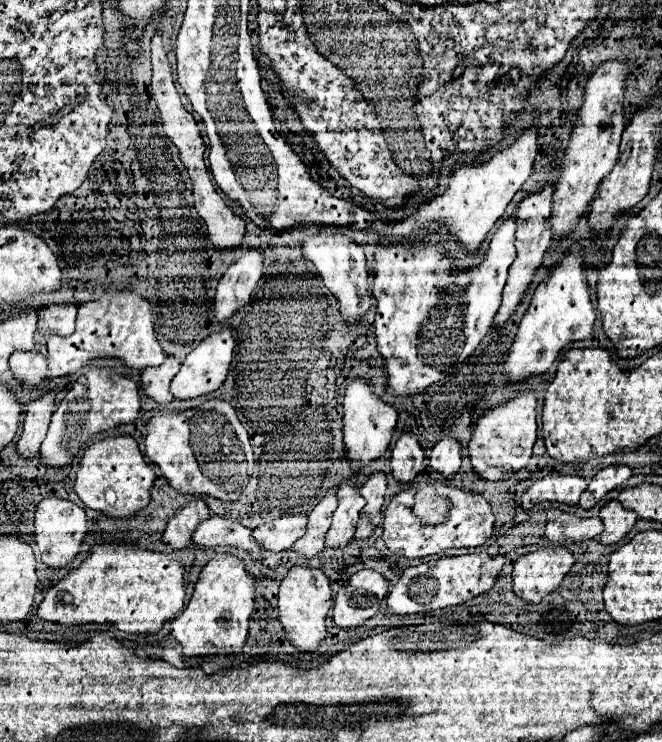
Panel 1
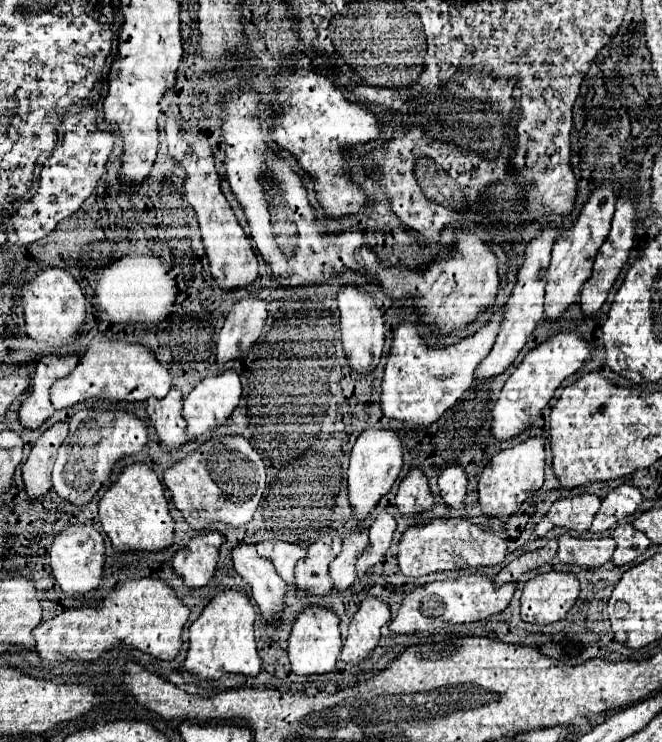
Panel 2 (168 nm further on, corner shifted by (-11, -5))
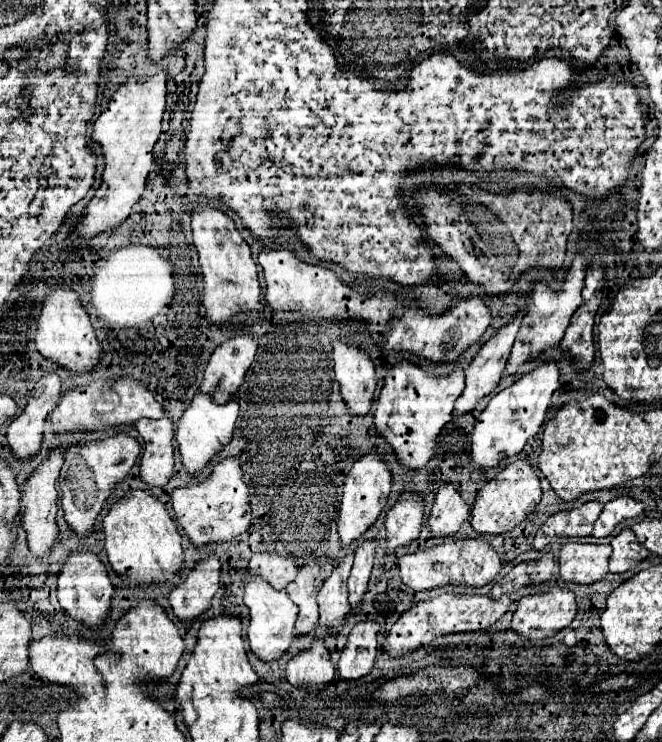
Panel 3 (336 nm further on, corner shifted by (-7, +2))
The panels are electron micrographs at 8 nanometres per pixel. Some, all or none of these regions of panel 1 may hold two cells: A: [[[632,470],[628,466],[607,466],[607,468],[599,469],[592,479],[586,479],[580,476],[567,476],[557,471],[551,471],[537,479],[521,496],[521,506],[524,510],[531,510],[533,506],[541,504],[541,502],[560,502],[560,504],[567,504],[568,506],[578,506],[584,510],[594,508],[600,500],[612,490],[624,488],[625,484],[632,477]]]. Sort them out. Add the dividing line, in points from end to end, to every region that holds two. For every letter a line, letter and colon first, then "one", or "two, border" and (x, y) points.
A: two, border (589, 479), (587, 486), (580, 495), (579, 504)

